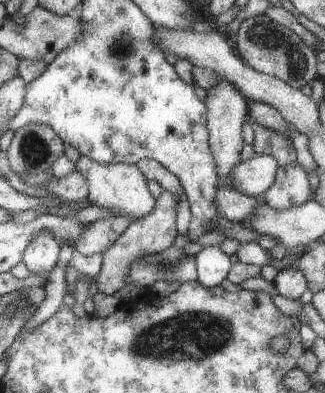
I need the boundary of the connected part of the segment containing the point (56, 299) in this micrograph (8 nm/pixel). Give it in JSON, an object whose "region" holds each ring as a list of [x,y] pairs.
{"region":[[[60,241],[60,251],[57,264],[54,269],[46,274],[47,281],[43,286],[46,298],[33,312],[33,316],[23,325],[24,332],[33,330],[54,317],[63,304],[63,298],[67,295],[67,268],[69,259],[73,256],[73,243]]]}

